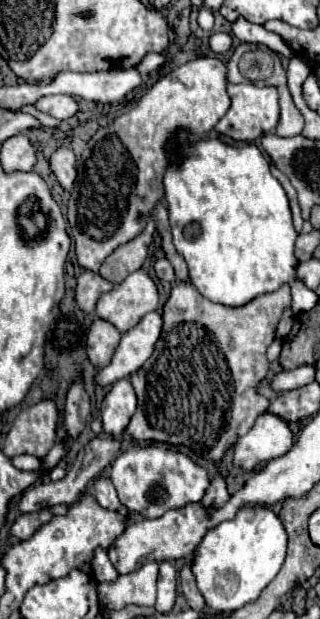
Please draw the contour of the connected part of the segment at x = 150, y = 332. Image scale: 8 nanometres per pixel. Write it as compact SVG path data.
M148 312L132 330L122 334L122 340L110 364L98 368L94 380L100 386L110 386L120 378L132 376L150 358L156 340L160 338L162 318L158 312Z

